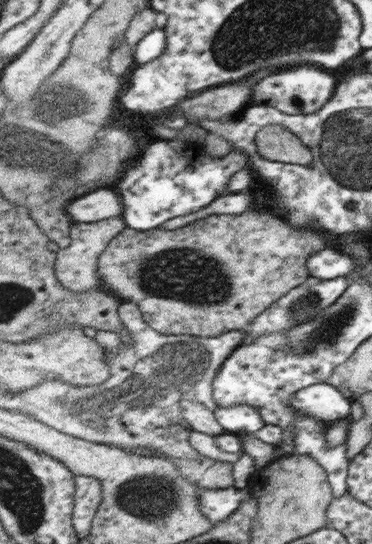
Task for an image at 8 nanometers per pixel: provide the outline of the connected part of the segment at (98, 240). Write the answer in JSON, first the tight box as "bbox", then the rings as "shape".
{"bbox":[56,216,128,293],"shape":[[[115,216],[95,223],[75,223],[72,227],[73,244],[61,249],[58,255],[56,270],[65,287],[75,293],[92,290],[100,284],[100,259],[108,250],[109,245],[128,228],[124,217]]]}

